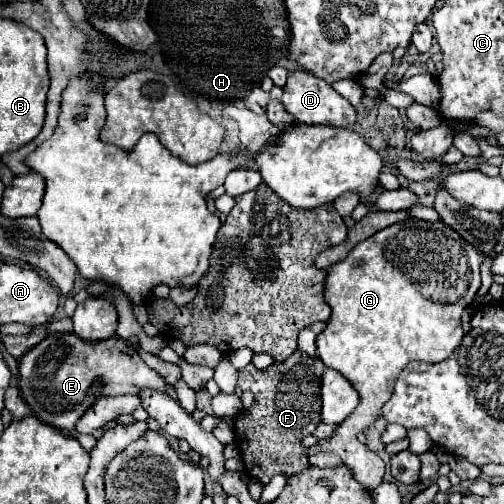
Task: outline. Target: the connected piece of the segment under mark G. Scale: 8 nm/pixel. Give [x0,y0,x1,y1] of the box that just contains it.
[308,219,480,491]

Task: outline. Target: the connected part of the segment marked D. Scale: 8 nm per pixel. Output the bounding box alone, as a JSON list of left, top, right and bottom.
[280,69,356,129]

